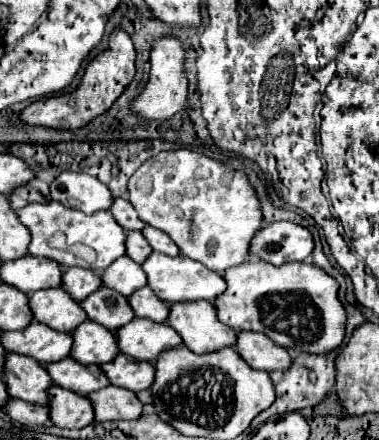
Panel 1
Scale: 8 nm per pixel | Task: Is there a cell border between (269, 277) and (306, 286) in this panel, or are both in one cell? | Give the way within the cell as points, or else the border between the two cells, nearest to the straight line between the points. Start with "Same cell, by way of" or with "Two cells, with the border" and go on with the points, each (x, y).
Same cell, by way of (288, 285)

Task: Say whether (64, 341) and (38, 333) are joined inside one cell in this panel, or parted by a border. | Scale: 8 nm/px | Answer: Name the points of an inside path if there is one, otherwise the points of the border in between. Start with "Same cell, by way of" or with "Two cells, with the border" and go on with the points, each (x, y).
Same cell, by way of (58, 339)

